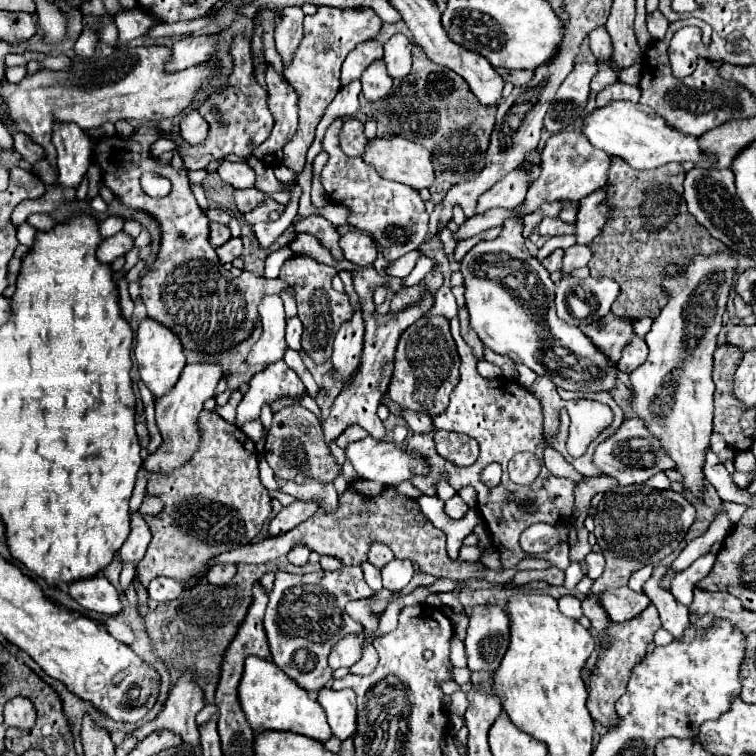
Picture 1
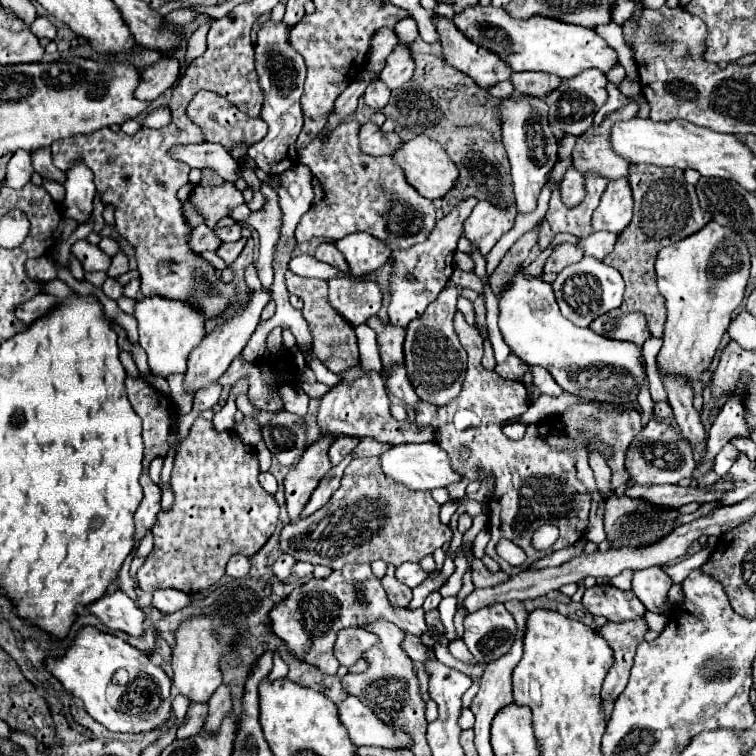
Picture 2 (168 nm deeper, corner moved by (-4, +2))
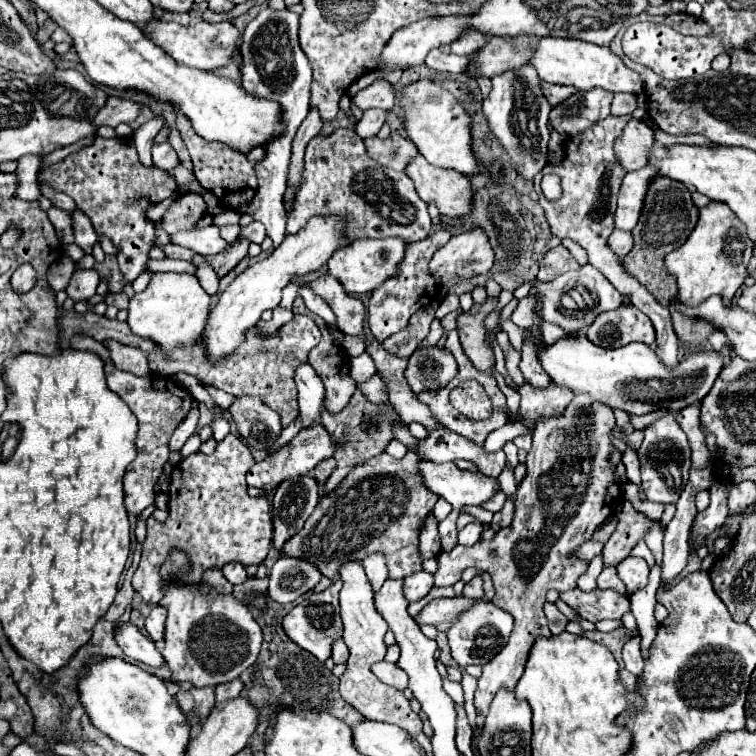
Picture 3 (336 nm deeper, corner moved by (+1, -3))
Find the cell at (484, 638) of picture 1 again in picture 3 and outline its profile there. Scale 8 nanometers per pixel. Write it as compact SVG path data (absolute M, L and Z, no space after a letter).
M478 601L474 609L468 609L468 613L462 613L456 625L448 629L448 643L452 651L452 659L464 669L466 665L486 665L490 657L494 657L508 641L512 633L512 615L504 613L490 601Z

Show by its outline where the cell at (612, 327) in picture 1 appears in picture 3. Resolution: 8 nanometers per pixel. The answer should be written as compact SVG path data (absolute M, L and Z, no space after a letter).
M632 305L620 307L612 313L602 313L586 333L590 333L590 341L604 349L616 349L634 341L654 343L652 321Z

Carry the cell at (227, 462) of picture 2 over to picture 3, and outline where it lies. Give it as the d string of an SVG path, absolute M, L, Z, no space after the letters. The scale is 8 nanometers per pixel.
M226 435L216 451L212 455L204 455L202 451L196 451L182 459L172 475L170 475L170 503L168 503L168 519L164 523L156 521L150 517L148 523L148 535L142 545L142 561L132 577L132 587L134 591L146 601L146 603L160 603L164 597L164 587L166 583L162 581L162 565L168 561L170 553L174 549L180 549L186 553L190 561L190 569L182 571L176 575L178 585L198 585L204 571L208 569L222 569L226 563L242 563L242 565L260 565L264 557L268 555L270 543L272 543L272 519L270 519L270 505L266 499L252 499L248 495L248 485L246 485L246 471L254 465L254 457L242 437L236 435Z

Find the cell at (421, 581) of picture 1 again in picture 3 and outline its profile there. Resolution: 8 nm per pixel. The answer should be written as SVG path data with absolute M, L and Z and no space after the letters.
M500 491L495 494L489 501L482 504L481 507L493 513L497 513L502 510L505 501L506 495L502 491Z

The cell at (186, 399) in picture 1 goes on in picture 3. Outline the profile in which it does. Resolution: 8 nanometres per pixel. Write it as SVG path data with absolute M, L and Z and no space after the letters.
M314 217L314 221L308 223L296 235L286 235L280 247L276 247L270 257L256 261L244 273L240 273L230 283L230 287L220 295L216 307L210 311L210 317L204 325L204 333L200 335L200 345L206 349L206 361L220 363L226 357L230 357L246 341L246 331L256 325L262 311L278 307L282 287L286 287L292 279L322 267L328 261L330 253L348 245L350 241L340 239L340 231L342 231L340 219Z

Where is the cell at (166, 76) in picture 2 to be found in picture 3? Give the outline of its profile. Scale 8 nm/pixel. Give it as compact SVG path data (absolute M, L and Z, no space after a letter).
M110 97L106 105L98 111L94 117L96 125L110 125L116 127L118 123L130 123L142 113L142 105L130 101L130 99L120 99L120 97Z

